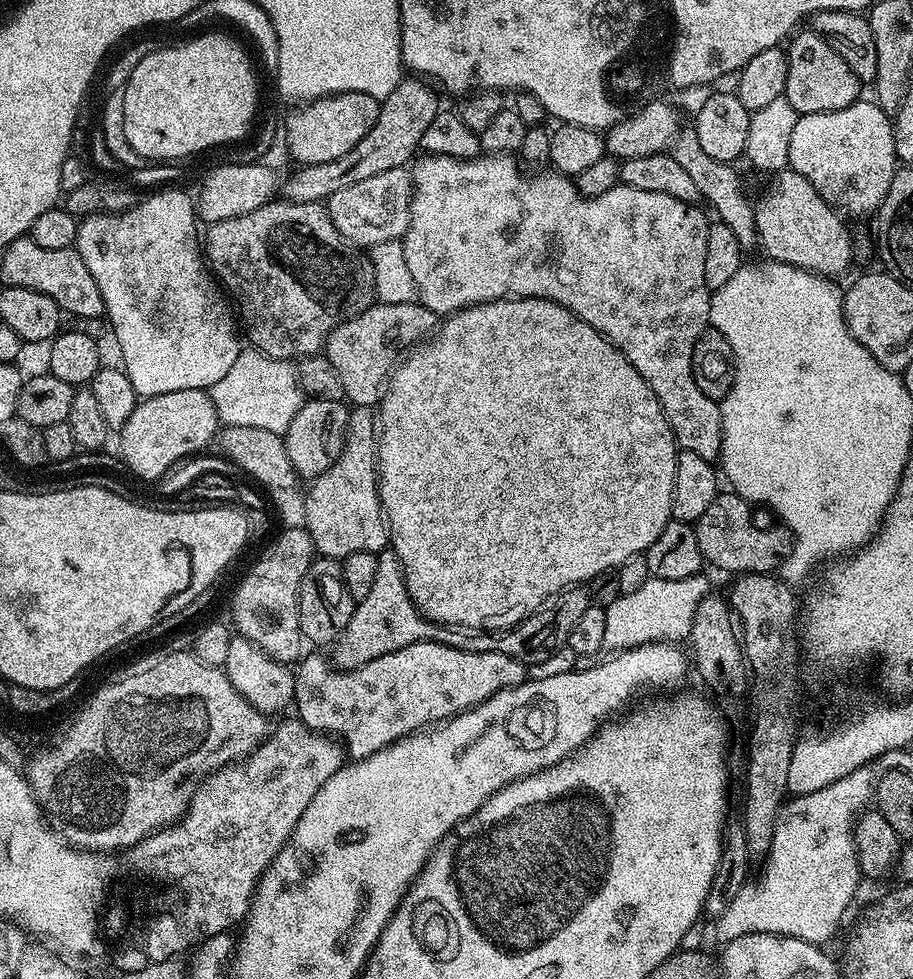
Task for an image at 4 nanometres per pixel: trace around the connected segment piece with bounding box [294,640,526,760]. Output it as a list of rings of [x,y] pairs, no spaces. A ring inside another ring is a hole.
[[[419,640],[414,646],[406,646],[397,652],[382,654],[382,658],[374,658],[361,668],[347,670],[334,670],[334,665],[327,655],[307,656],[299,661],[295,669],[295,715],[310,730],[323,732],[339,740],[352,760],[370,758],[370,754],[390,746],[395,740],[443,724],[453,716],[468,712],[474,706],[486,702],[486,698],[507,688],[516,688],[526,680],[525,664],[506,654],[454,650],[445,644],[425,640]]]

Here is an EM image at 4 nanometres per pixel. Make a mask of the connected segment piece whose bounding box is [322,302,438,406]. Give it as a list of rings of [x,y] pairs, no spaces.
[[[376,302],[362,314],[343,320],[328,335],[328,343],[324,345],[322,352],[328,357],[330,366],[334,366],[342,382],[344,400],[352,406],[379,405],[390,373],[401,359],[400,351],[419,345],[425,338],[431,337],[437,327],[437,313],[431,312],[425,304],[419,302],[410,304]]]

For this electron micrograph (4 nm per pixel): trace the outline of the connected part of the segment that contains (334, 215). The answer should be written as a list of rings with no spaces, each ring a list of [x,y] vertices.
[[[407,167],[386,170],[386,174],[374,174],[374,178],[365,178],[338,190],[326,201],[326,214],[332,219],[336,233],[351,242],[357,249],[371,250],[374,245],[391,240],[400,240],[407,234],[410,226],[410,206],[412,205],[412,174]]]

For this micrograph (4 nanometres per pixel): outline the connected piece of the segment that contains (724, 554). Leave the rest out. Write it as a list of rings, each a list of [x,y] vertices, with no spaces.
[[[731,490],[721,491],[706,506],[706,514],[694,522],[696,537],[698,538],[698,550],[702,550],[705,561],[709,565],[721,568],[731,574],[743,574],[745,572],[763,572],[772,574],[780,567],[794,547],[792,531],[783,526],[776,528],[759,528],[752,521],[753,509],[747,500],[737,496]]]

